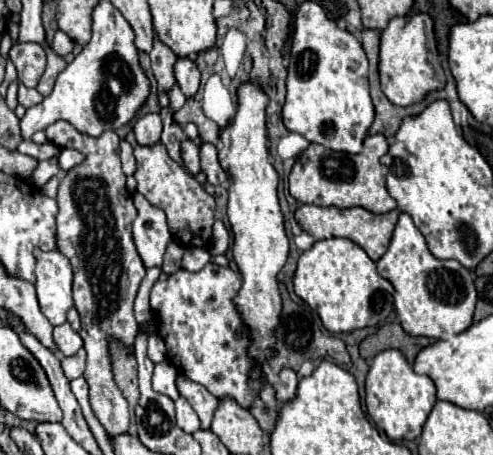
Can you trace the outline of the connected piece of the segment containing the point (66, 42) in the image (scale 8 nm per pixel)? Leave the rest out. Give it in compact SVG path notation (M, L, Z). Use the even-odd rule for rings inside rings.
M57 30L57 32L55 32L55 38L53 38L53 42L51 42L51 48L53 48L53 52L57 52L59 56L65 56L65 54L69 54L69 52L73 50L73 40L71 40L65 32Z

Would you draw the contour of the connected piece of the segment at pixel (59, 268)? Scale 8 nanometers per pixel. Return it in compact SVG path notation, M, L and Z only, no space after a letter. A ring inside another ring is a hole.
M33 250L37 260L35 266L35 288L41 312L53 326L67 322L67 312L73 308L71 284L73 284L73 268L69 258L59 250Z

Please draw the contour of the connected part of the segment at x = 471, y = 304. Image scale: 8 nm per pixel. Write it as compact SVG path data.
M409 214L399 216L389 250L377 262L377 270L395 288L397 318L407 334L447 340L471 326L477 302L471 272L457 260L437 260Z

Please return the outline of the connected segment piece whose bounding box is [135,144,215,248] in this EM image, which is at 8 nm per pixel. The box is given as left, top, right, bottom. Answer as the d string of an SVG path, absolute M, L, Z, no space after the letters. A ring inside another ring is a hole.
M163 144L155 146L137 146L137 192L143 194L151 206L161 208L167 216L169 230L177 242L189 248L209 248L213 240L213 222L215 222L215 200L209 196L203 186L177 162L173 162Z

